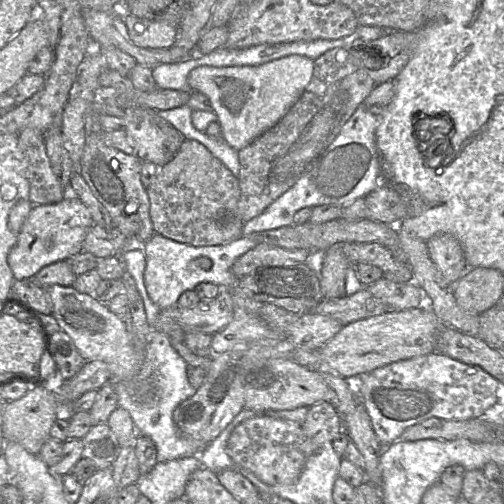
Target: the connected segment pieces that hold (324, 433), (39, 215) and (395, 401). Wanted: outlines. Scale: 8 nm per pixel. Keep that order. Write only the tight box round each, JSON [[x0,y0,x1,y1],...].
[[226,401,342,484],[7,191,94,279],[353,352,499,445]]

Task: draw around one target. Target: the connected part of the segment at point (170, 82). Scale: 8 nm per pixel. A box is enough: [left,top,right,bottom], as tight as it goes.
[152,57,198,92]

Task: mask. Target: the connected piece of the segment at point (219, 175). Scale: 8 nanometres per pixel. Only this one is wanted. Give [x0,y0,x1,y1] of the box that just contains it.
[147,138,244,247]

